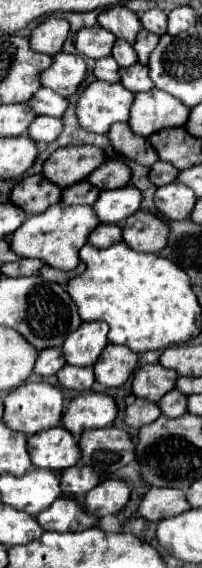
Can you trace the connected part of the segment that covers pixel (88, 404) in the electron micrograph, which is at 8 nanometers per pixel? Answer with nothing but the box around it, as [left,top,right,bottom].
[61,391,117,437]

